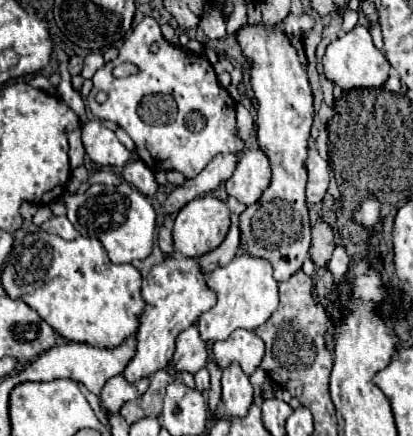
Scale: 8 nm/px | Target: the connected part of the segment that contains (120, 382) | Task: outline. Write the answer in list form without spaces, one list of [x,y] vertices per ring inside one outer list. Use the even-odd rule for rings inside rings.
[[[123,375],[111,377],[101,391],[101,407],[113,415],[119,413],[119,407],[131,399],[139,399],[149,387],[149,377],[143,377],[137,383],[129,383]]]

